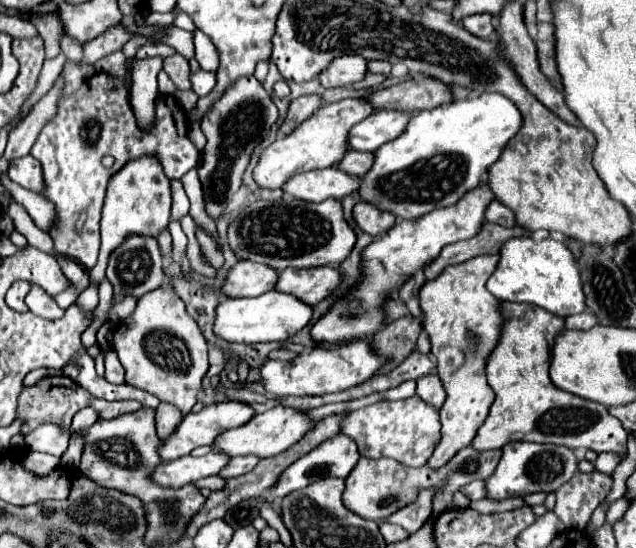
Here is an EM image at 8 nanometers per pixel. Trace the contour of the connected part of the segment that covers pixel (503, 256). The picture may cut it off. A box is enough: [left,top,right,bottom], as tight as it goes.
[486,237,586,317]

